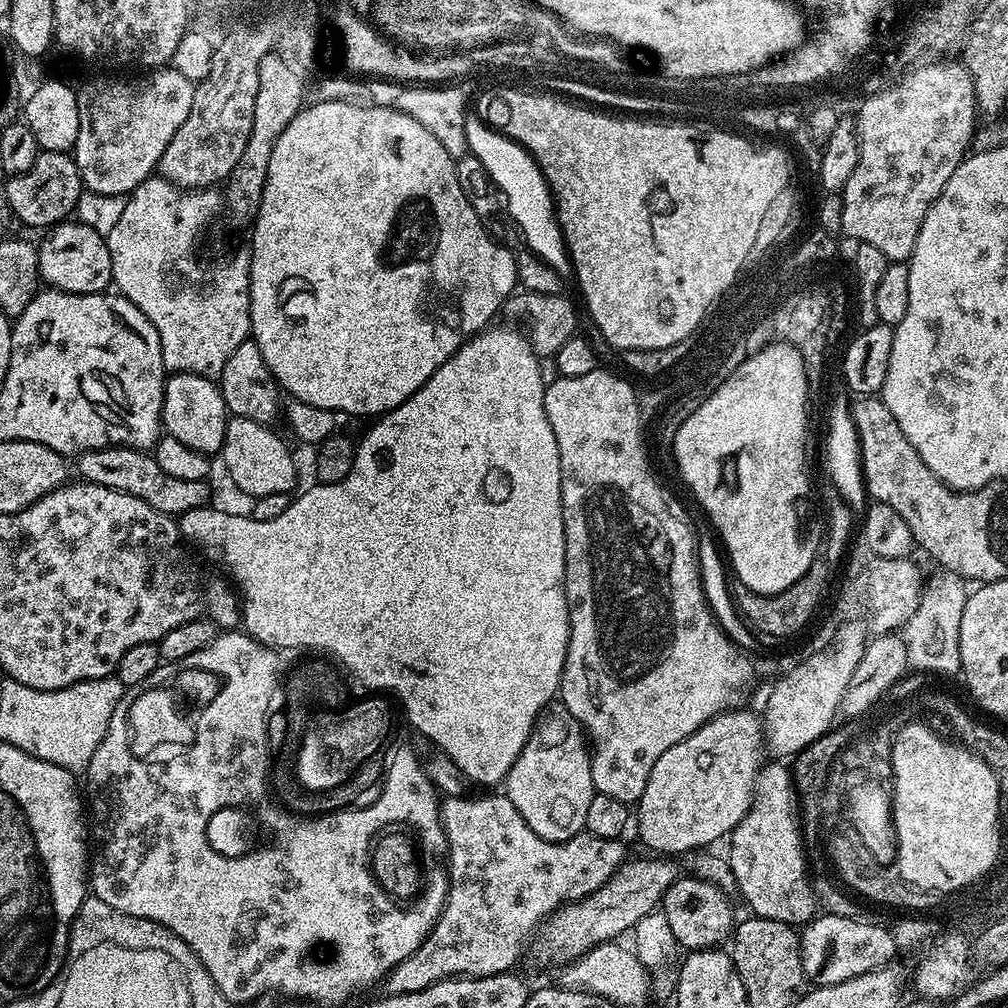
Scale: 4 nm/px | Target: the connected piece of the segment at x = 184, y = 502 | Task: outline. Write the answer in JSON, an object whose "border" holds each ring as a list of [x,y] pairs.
{"border":[[[109,446],[81,452],[75,457],[76,468],[81,472],[83,479],[89,484],[106,486],[110,490],[118,490],[122,494],[134,494],[134,498],[142,498],[146,506],[154,506],[167,516],[178,518],[195,508],[205,507],[212,496],[208,489],[207,479],[191,481],[189,479],[174,478],[162,472],[158,462],[152,454],[138,448],[122,448]]]}

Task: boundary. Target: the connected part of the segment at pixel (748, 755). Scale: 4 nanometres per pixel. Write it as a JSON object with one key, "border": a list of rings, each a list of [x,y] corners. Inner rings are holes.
{"border":[[[748,711],[724,712],[708,720],[654,762],[634,812],[634,828],[640,831],[641,842],[656,851],[653,853],[687,854],[707,849],[715,840],[723,841],[742,822],[756,796],[760,769],[766,763],[761,717]]]}

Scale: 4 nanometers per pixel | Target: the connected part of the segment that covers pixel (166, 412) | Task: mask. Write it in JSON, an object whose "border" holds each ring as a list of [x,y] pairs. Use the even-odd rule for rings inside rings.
{"border":[[[173,372],[164,381],[164,405],[160,419],[163,431],[182,442],[183,446],[196,452],[213,454],[212,452],[219,453],[223,449],[230,413],[216,380],[208,380],[189,372]]]}

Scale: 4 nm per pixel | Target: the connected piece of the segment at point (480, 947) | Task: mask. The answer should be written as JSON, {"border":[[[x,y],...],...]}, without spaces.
{"border":[[[499,794],[500,796],[472,795],[444,796],[440,801],[440,825],[444,827],[444,836],[448,839],[448,855],[446,857],[448,866],[448,897],[438,922],[432,927],[430,934],[422,942],[422,946],[418,946],[418,950],[414,950],[414,954],[410,954],[410,958],[406,958],[406,962],[402,962],[393,972],[388,973],[386,985],[388,984],[387,991],[391,995],[401,996],[402,994],[417,992],[418,990],[426,990],[431,984],[436,984],[440,980],[451,980],[462,976],[496,976],[499,972],[512,972],[515,969],[515,964],[520,960],[520,955],[523,952],[525,955],[526,945],[529,943],[530,937],[552,913],[563,908],[566,904],[574,903],[575,900],[593,896],[620,869],[620,865],[626,859],[626,853],[624,853],[625,841],[623,839],[598,838],[597,836],[591,836],[585,830],[579,836],[570,837],[569,840],[561,840],[559,842],[543,840],[541,836],[534,834],[534,830],[530,830],[526,818],[522,818],[522,814],[518,814],[514,802],[510,802],[510,798],[506,794]]]}

